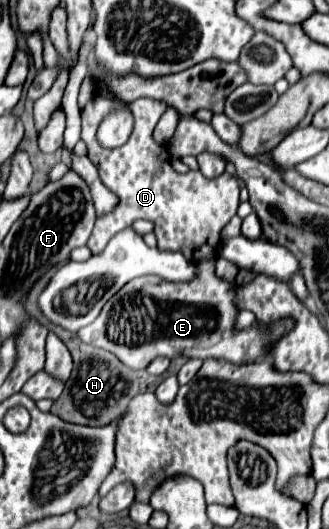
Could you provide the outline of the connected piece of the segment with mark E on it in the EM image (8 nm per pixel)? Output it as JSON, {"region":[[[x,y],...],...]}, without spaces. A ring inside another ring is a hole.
{"region":[[[215,260],[201,262],[197,270],[197,278],[193,282],[165,282],[159,280],[159,276],[141,276],[131,282],[127,282],[101,310],[95,322],[79,330],[79,338],[87,344],[93,344],[97,348],[113,352],[125,366],[133,370],[143,370],[155,360],[157,356],[175,358],[185,354],[187,358],[219,358],[233,364],[251,364],[271,354],[273,346],[287,334],[291,328],[295,328],[293,318],[281,318],[271,324],[253,324],[249,328],[239,330],[235,326],[239,308],[235,306],[235,286],[229,282],[223,282],[215,276]]]}

